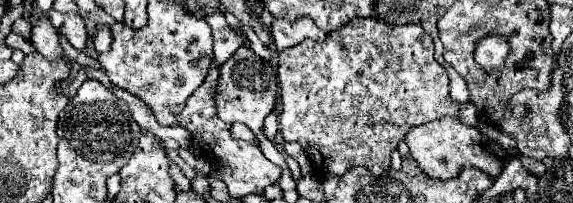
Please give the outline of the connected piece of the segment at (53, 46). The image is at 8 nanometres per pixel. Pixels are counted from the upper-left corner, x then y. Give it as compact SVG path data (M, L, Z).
M42 17L34 27L32 27L32 37L30 43L36 47L36 51L40 51L46 59L56 59L56 57L64 57L62 55L62 47L58 45L58 31L50 25L50 21L46 17Z

